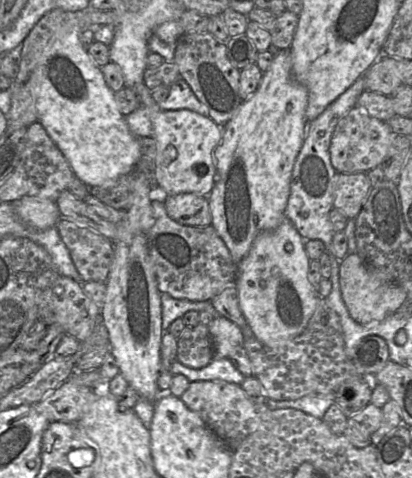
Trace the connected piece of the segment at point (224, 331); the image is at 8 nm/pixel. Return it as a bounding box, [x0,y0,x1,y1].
[207,315,243,358]

